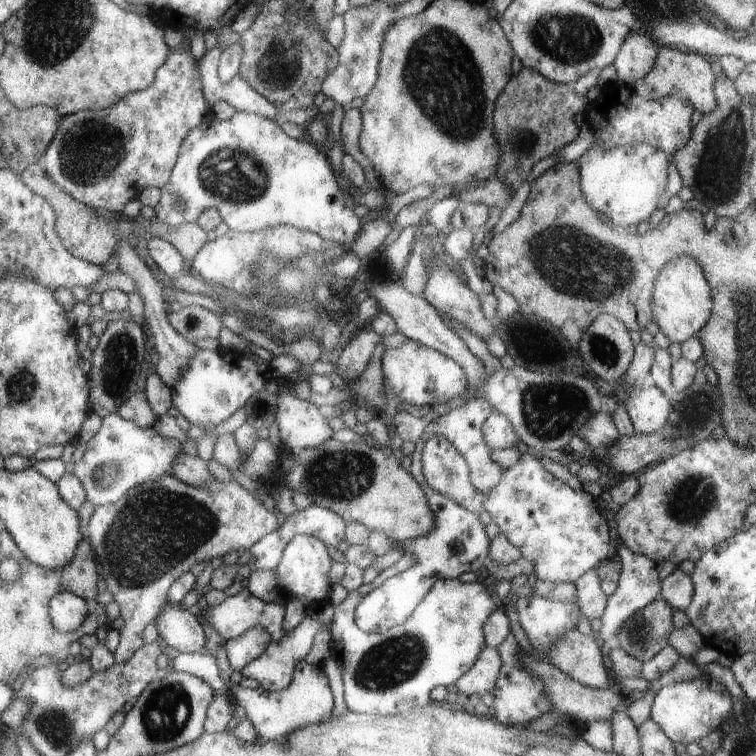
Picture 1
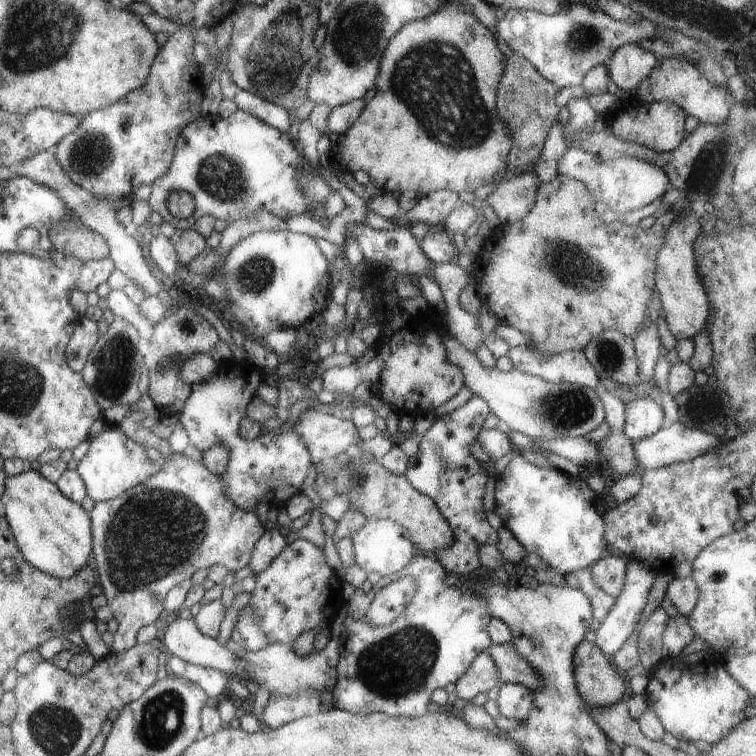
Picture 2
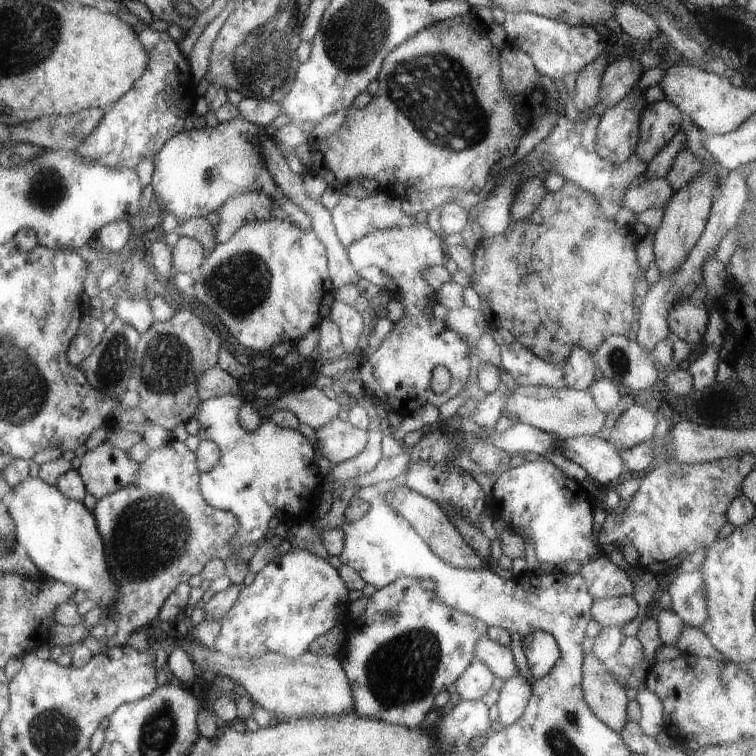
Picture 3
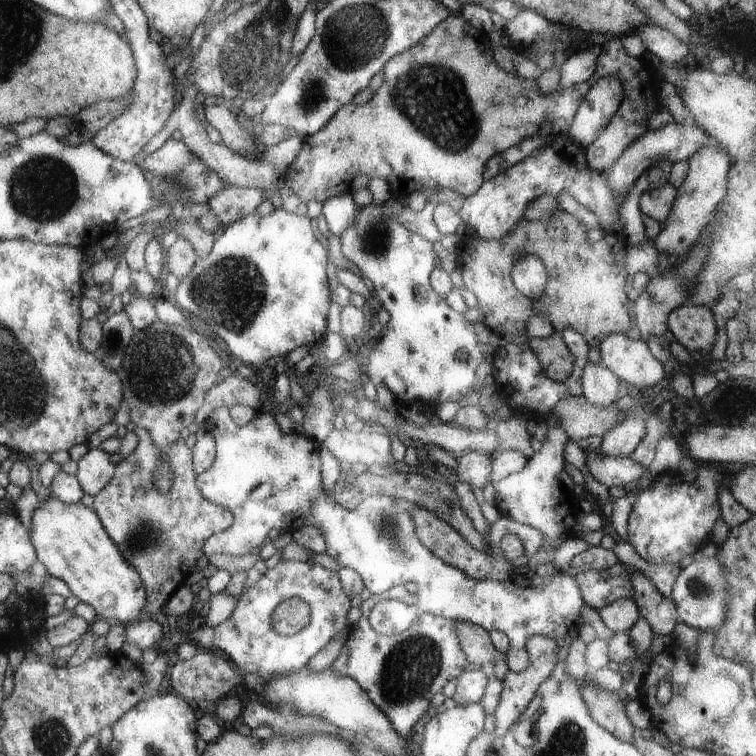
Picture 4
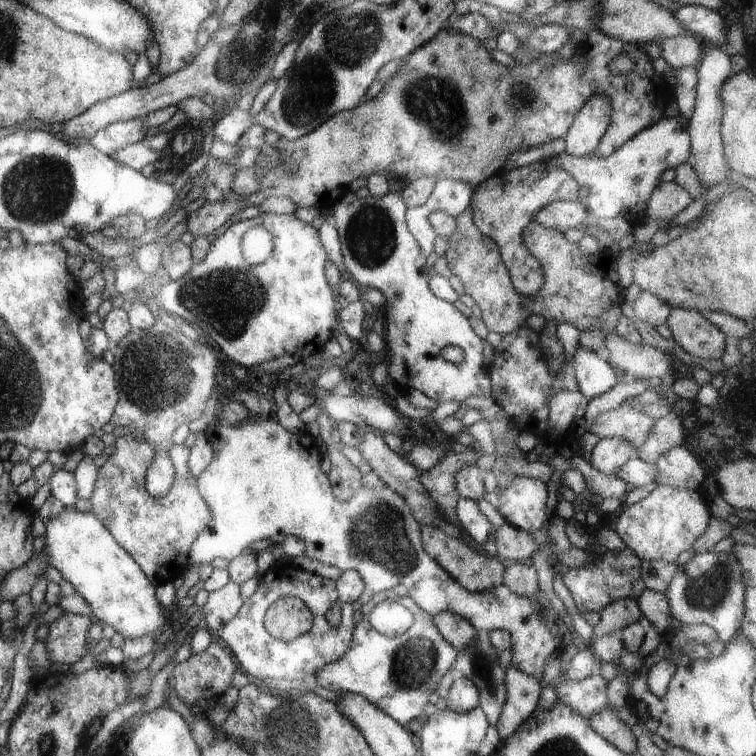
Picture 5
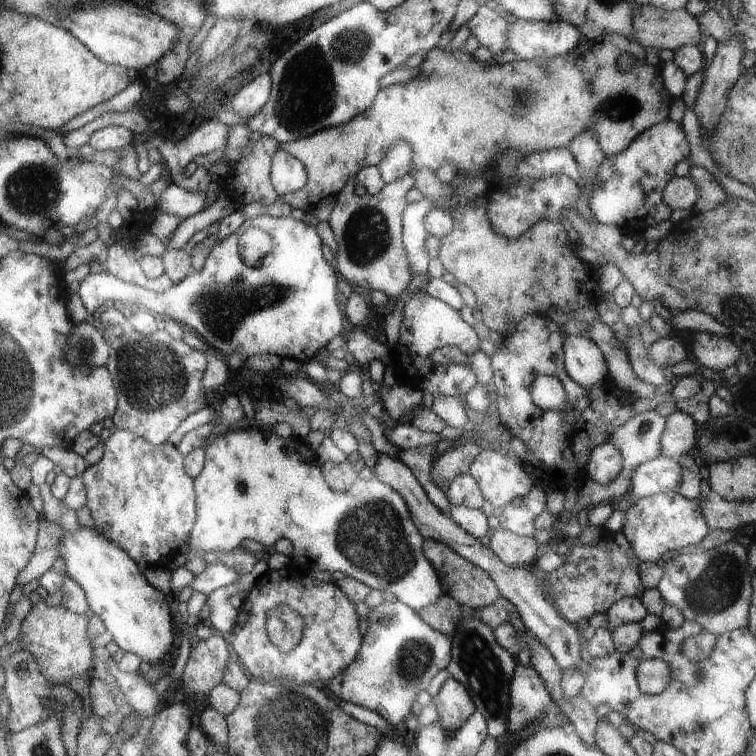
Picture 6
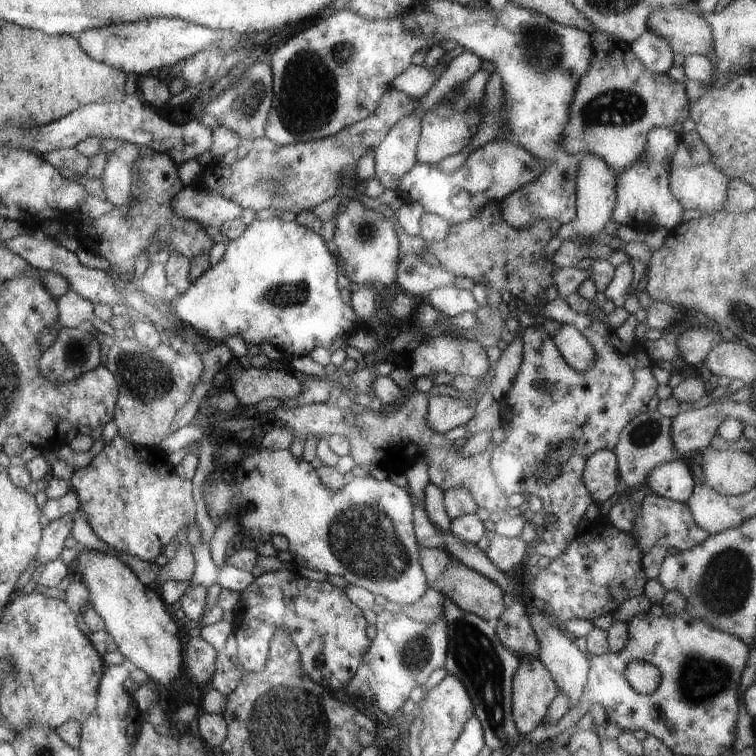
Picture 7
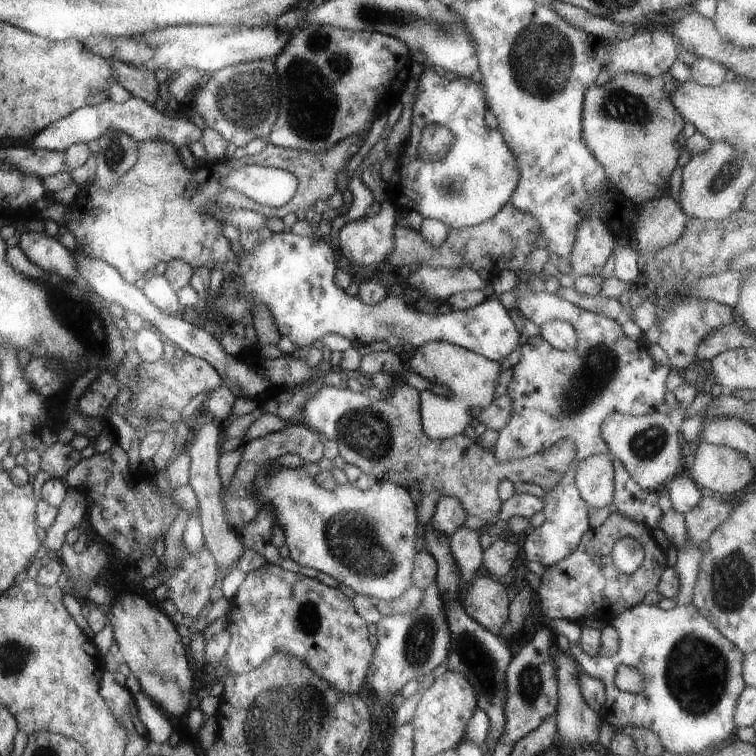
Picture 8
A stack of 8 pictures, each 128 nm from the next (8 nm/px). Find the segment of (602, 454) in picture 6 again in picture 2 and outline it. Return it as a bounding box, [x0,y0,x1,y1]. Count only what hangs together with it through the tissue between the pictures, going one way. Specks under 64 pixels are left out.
[621,395,663,442]

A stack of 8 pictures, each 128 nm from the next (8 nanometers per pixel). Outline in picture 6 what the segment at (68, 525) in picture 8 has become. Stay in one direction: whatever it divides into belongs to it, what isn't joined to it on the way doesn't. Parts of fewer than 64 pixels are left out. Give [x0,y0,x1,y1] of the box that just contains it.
[16,519,63,588]

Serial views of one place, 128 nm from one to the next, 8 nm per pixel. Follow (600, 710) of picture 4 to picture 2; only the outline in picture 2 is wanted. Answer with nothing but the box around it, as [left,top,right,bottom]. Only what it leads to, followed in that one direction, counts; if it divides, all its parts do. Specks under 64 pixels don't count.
[572,639,625,707]

